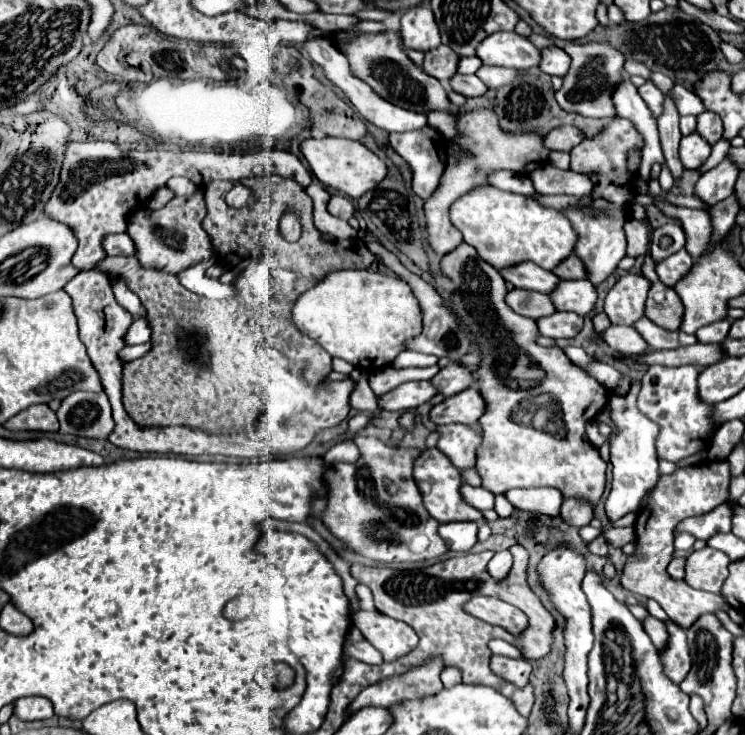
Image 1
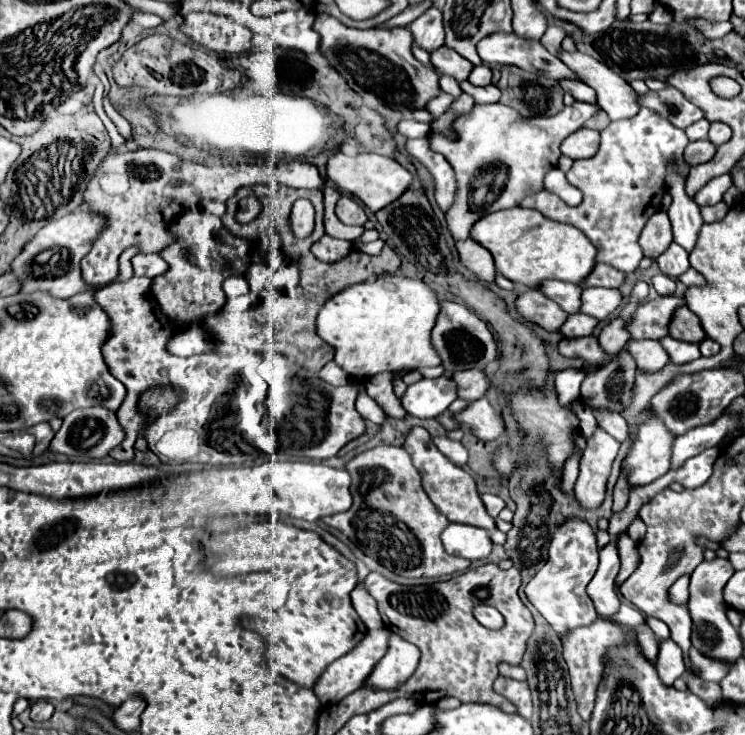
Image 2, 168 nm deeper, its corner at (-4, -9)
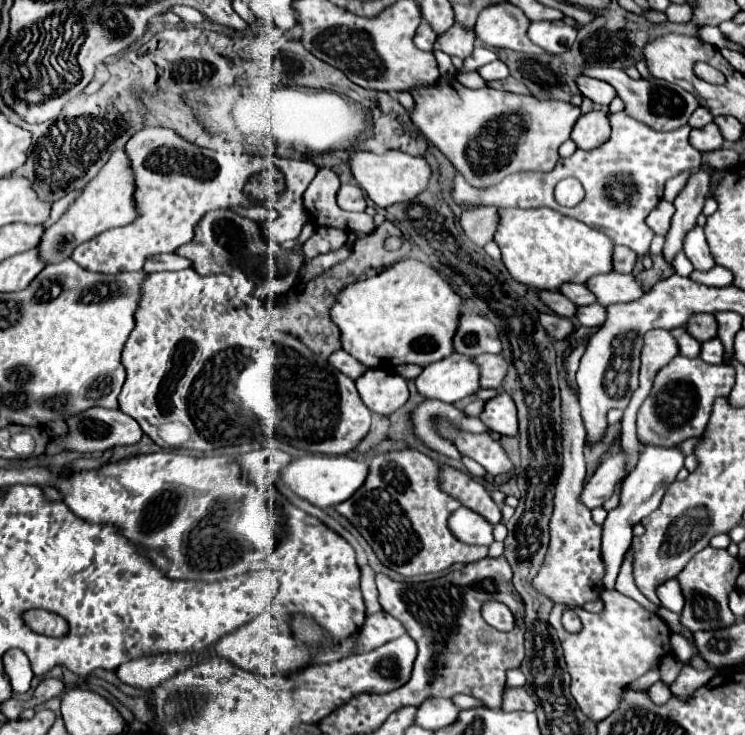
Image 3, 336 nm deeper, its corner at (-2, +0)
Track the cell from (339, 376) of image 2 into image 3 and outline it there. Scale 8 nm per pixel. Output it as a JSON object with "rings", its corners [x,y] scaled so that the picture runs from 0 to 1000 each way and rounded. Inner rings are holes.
{"rings":[[[455,476],[452,482],[447,482],[447,484],[442,487],[442,493],[444,493],[452,503],[458,503],[460,509],[468,509],[474,517],[479,517],[487,506],[495,503],[490,495],[485,495],[482,490],[477,490],[474,484],[468,484],[468,482],[460,479],[460,476]]]}

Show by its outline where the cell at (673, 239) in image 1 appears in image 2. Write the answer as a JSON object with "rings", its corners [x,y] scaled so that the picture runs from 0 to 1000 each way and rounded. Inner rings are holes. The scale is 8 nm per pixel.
{"rings":[[[903,328],[898,333],[898,339],[882,350],[882,361],[890,374],[909,380],[914,371],[919,371],[925,366],[925,344],[917,341],[914,333],[909,333]]]}

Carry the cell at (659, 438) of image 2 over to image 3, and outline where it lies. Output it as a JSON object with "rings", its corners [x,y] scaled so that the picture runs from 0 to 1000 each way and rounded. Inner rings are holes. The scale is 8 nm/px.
{"rings":[[[831,615],[828,620],[812,626],[801,637],[801,642],[793,648],[793,653],[783,661],[780,683],[796,694],[799,688],[809,688],[809,683],[823,672],[828,656],[839,648],[839,615]]]}

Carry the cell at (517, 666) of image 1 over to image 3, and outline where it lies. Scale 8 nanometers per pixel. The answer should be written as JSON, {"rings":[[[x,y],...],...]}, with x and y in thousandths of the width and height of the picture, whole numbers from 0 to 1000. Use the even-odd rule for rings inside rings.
{"rings":[[[681,936],[675,944],[675,969],[689,969],[689,966],[705,966],[705,969],[718,969],[715,950],[705,941],[705,936]]]}

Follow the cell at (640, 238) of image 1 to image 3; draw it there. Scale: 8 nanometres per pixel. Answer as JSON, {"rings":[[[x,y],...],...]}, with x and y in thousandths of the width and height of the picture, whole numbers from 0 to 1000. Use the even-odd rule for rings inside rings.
{"rings":[[[887,272],[887,275],[877,283],[877,288],[868,294],[868,307],[871,307],[879,318],[893,321],[893,318],[898,316],[898,305],[901,305],[903,288],[906,288],[906,280],[903,280],[901,275],[895,275],[895,272]]]}

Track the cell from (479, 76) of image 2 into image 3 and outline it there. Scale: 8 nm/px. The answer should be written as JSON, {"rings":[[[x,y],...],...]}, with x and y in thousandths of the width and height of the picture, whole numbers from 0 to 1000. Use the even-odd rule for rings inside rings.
{"rings":[[[664,82],[659,87],[651,87],[643,93],[643,101],[651,106],[651,109],[675,109],[683,103],[683,93],[678,84],[672,82]]]}

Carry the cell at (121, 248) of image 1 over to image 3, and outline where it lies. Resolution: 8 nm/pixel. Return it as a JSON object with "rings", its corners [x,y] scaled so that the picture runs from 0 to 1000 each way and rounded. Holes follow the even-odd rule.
{"rings":[[[213,346],[197,354],[192,362],[195,370],[235,370],[235,367],[248,367],[256,362],[256,354],[243,351],[238,346]]]}

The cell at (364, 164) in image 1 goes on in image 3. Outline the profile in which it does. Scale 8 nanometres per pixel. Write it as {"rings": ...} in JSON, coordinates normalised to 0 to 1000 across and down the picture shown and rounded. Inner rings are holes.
{"rings":[[[522,204],[517,210],[474,207],[468,223],[482,253],[493,261],[493,267],[509,283],[519,283],[541,272],[554,272],[560,264],[565,264],[565,259],[573,256],[576,242],[579,242],[579,226],[573,223],[568,212],[552,212],[536,204]]]}

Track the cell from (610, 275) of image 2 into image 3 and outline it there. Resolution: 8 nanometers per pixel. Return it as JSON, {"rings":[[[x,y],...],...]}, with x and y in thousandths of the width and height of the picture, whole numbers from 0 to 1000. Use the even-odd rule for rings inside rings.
{"rings":[[[826,335],[826,346],[823,346],[823,362],[828,370],[844,373],[850,367],[855,356],[855,348],[850,346],[850,340],[839,337],[839,335]]]}

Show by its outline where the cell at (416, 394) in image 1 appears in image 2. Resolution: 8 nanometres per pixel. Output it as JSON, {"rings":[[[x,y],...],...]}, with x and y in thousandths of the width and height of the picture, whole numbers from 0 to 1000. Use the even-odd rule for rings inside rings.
{"rings":[[[568,516],[546,527],[538,540],[538,554],[562,570],[579,570],[595,562],[613,543],[613,524],[608,516]]]}

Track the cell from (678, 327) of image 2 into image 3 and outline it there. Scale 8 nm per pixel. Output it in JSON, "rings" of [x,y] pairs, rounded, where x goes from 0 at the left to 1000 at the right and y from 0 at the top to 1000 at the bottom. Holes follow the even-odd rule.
{"rings":[[[936,427],[922,438],[922,449],[938,465],[962,460],[962,435],[957,427]]]}

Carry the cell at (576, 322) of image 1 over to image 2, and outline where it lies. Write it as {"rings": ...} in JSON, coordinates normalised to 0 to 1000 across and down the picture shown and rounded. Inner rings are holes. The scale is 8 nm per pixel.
{"rings":[[[772,426],[772,429],[764,429],[764,434],[753,442],[750,453],[753,459],[785,459],[785,456],[793,456],[799,442],[804,437],[791,431],[791,429],[783,429],[783,426]]]}

